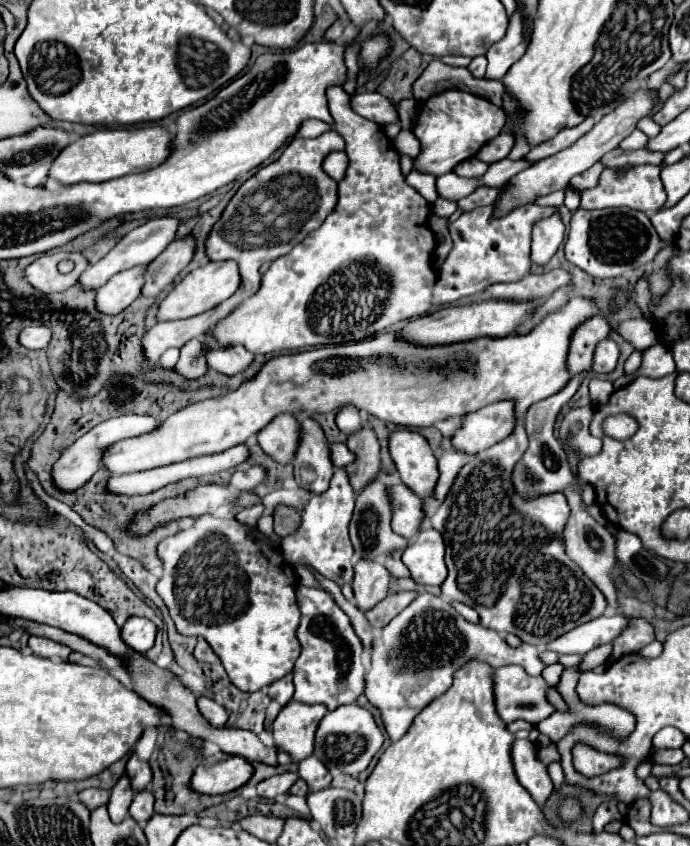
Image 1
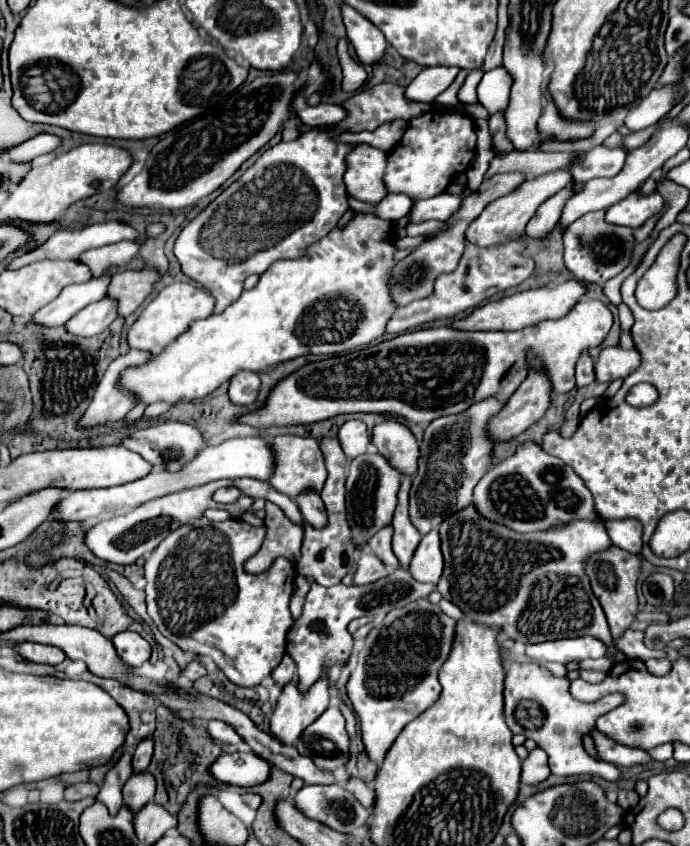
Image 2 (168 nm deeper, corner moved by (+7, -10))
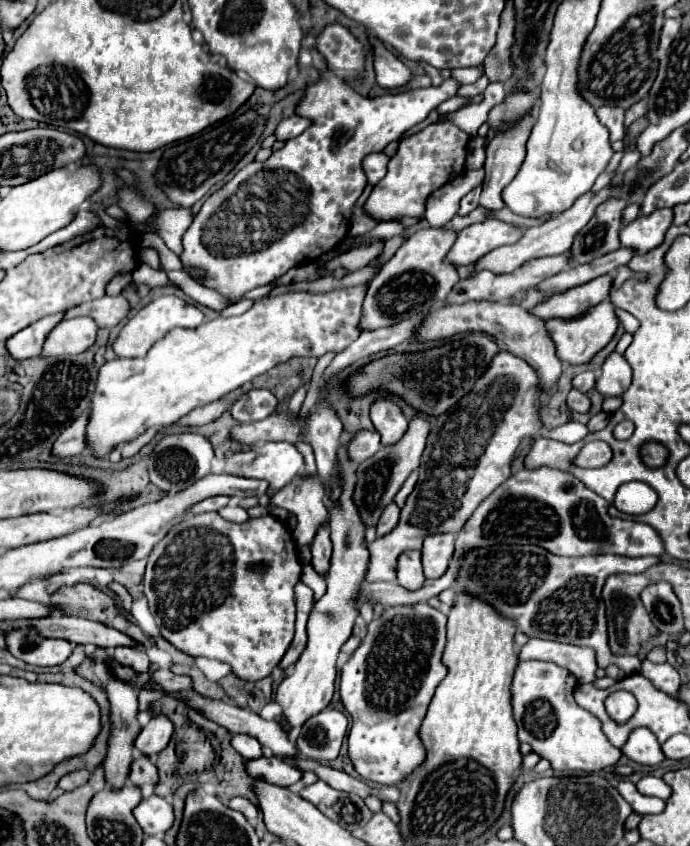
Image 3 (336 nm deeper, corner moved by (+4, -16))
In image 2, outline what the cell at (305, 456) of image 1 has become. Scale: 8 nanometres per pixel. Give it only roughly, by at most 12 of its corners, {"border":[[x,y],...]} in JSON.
{"border":[[303,490],[295,498],[305,522],[325,526],[327,514],[319,492]]}

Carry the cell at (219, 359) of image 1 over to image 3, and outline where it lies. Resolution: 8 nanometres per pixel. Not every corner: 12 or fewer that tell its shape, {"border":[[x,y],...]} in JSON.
{"border":[[250,390],[230,408],[234,420],[248,424],[278,410],[270,390]]}

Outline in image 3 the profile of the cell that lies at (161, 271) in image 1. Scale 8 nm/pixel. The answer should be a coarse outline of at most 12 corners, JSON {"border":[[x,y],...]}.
{"border":[[122,294],[104,296],[68,310],[64,320],[90,316],[112,328],[128,314]]}

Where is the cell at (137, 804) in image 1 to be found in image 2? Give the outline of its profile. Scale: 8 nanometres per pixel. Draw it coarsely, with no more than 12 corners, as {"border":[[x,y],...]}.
{"border":[[149,772],[123,786],[123,804],[137,814],[155,794]]}

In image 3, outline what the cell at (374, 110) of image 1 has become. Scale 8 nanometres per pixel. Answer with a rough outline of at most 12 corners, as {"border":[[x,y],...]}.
{"border":[[290,116],[276,126],[276,140],[286,140],[302,134],[310,120]]}

